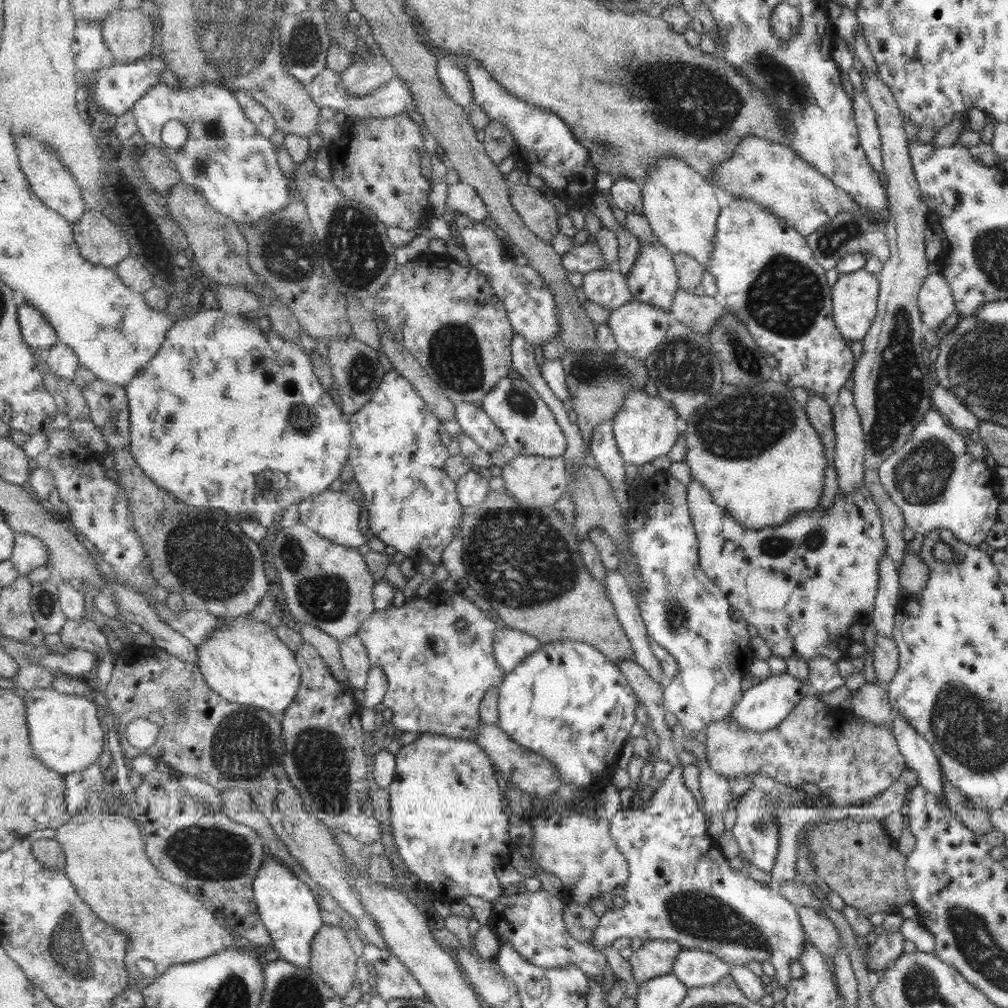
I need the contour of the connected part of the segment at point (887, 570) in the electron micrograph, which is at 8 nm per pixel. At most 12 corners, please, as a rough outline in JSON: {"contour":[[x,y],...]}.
{"contour":[[887,553],[878,558],[868,622],[890,638],[901,588]]}

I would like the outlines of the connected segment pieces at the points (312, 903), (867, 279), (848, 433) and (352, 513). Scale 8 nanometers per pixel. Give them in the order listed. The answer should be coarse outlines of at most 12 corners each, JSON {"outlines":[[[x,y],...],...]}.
{"outlines":[[[278,858],[254,880],[279,957],[309,969],[324,906]],[[838,273],[830,288],[835,328],[861,341],[878,296],[876,275]],[[849,386],[831,405],[840,494],[862,485],[864,434]],[[326,490],[298,504],[299,521],[343,546],[367,544],[361,506]]]}

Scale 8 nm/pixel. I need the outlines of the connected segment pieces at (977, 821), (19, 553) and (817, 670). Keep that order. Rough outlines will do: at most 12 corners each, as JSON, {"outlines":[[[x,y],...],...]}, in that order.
{"outlines":[[[943,779],[946,805],[976,835],[992,828],[988,811],[971,806]],[[16,533],[10,558],[21,575],[47,567],[50,556],[43,540]],[[807,660],[808,695],[826,695],[844,685],[835,663]]]}

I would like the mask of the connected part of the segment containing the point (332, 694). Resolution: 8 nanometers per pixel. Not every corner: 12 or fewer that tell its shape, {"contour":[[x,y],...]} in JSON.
{"contour":[[302,640],[281,716],[307,812],[369,846],[363,707]]}

